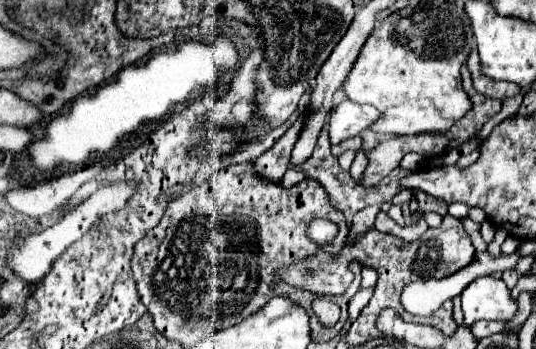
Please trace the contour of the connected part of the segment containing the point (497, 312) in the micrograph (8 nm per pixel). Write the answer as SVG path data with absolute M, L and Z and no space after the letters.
M493 276L473 280L461 292L461 304L467 326L477 320L509 322L519 310L519 304L511 298L511 290L505 286L505 282Z

